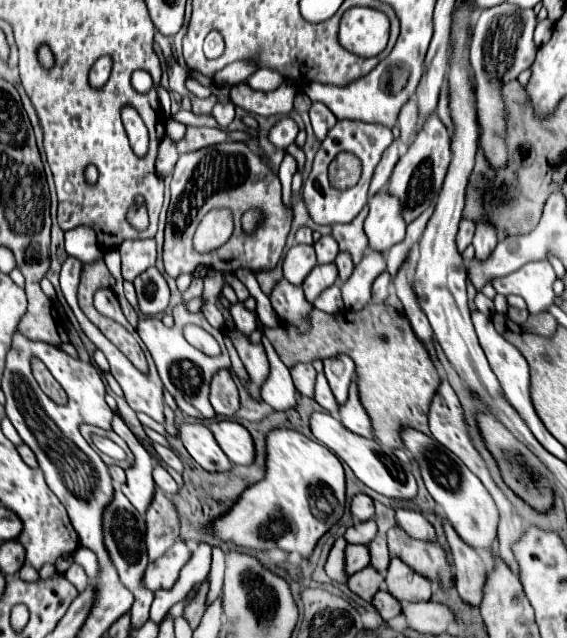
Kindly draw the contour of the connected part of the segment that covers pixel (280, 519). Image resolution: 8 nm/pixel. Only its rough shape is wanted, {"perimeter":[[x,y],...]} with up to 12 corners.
{"perimeter":[[289,429],[215,521],[243,549],[297,551],[345,513],[341,461]]}

